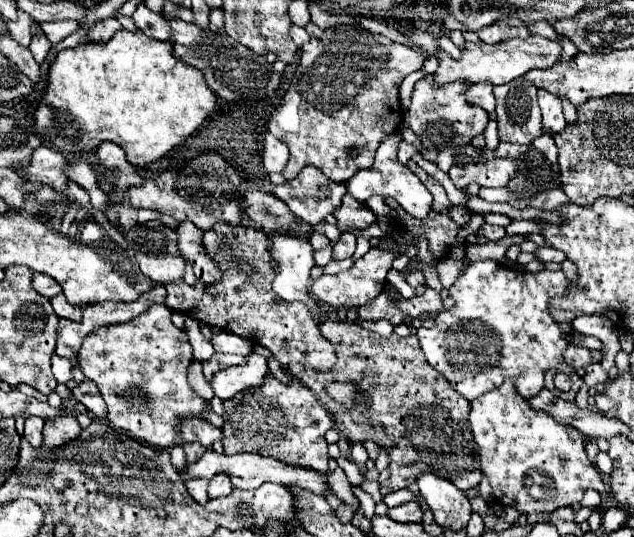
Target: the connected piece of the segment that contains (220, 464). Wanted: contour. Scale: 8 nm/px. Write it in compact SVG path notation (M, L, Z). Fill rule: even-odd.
M207 450L203 454L203 458L195 464L189 464L187 470L181 474L183 480L187 478L213 478L213 474L217 472L225 472L231 476L231 482L235 488L259 488L265 482L277 482L277 484L287 484L287 486L299 486L303 490L309 490L317 496L325 496L327 492L331 492L331 486L327 484L327 474L321 474L313 468L301 468L301 466L289 466L281 460L273 460L269 456L261 456L261 454L235 454L235 456L227 456L227 454L217 454L213 450Z

